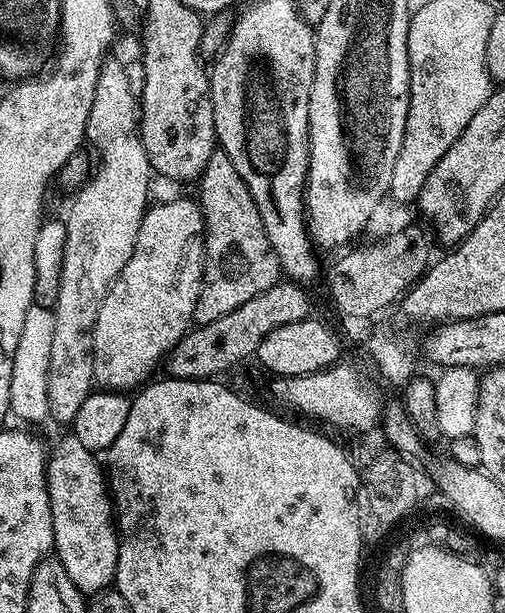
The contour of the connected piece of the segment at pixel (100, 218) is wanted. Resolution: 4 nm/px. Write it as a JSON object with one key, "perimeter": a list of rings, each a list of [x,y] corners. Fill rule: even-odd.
{"perimeter":[[[106,57],[101,66],[99,80],[95,88],[95,96],[91,100],[91,112],[87,116],[85,142],[97,149],[101,163],[96,163],[90,173],[89,181],[72,195],[73,203],[69,206],[69,218],[64,219],[67,232],[67,244],[63,254],[63,272],[59,284],[59,296],[51,309],[55,316],[55,337],[51,343],[51,364],[47,376],[47,404],[49,418],[52,421],[71,424],[75,420],[75,412],[79,412],[83,400],[94,393],[93,380],[93,329],[99,316],[99,308],[103,308],[103,300],[107,296],[113,281],[123,272],[127,260],[135,252],[135,240],[139,236],[141,221],[149,199],[149,174],[151,167],[139,133],[139,98],[131,92],[130,81],[127,80],[125,62],[122,59]]]}

